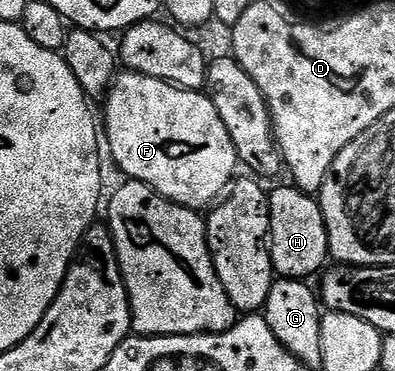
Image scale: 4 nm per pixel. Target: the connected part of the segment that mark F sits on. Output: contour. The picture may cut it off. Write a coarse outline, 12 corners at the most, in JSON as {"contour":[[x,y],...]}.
{"contour":[[117,73],[125,179],[207,211],[238,167],[207,93]]}

